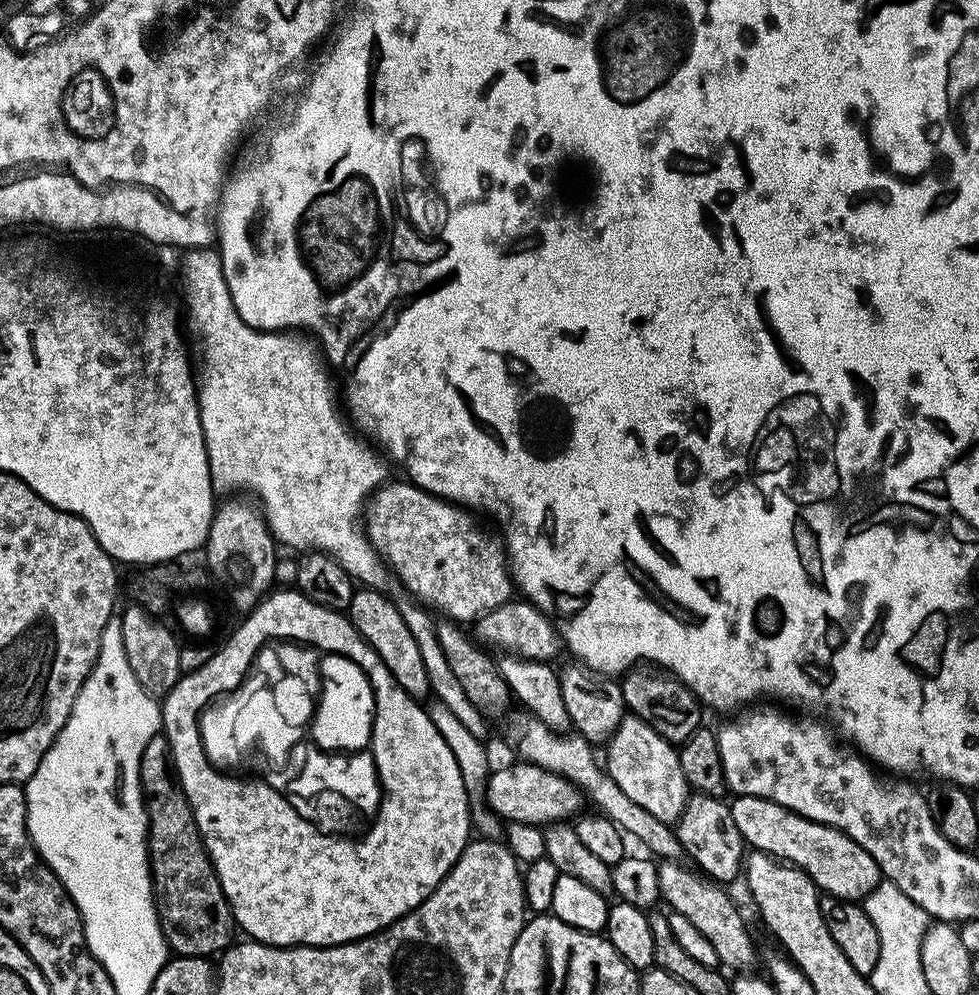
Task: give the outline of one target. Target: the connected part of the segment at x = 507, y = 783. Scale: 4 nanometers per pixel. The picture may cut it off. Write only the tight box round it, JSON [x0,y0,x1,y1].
[486,762,582,826]

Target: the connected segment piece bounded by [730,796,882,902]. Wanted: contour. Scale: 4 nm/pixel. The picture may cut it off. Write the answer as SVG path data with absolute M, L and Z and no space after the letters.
M738 796L730 807L734 826L738 826L745 845L802 869L821 893L860 902L880 885L880 867L874 858L837 828L814 822L766 798Z

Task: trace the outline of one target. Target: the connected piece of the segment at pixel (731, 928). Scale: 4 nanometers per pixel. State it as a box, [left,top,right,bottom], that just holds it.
[659,862,758,969]

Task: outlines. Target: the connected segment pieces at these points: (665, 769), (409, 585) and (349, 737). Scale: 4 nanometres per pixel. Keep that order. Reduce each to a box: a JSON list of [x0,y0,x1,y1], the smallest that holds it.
[[606,714,690,825],[362,482,514,622],[310,653,376,753]]

